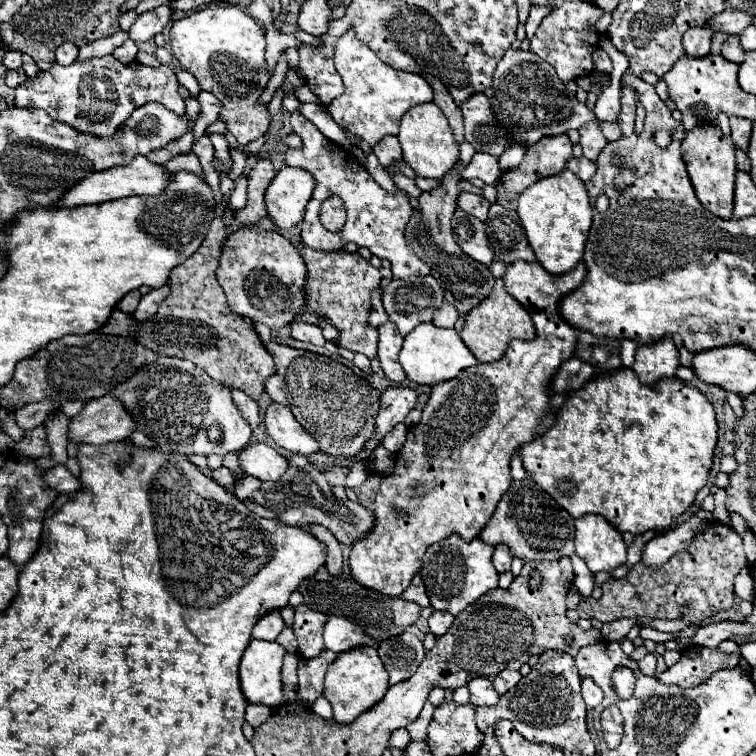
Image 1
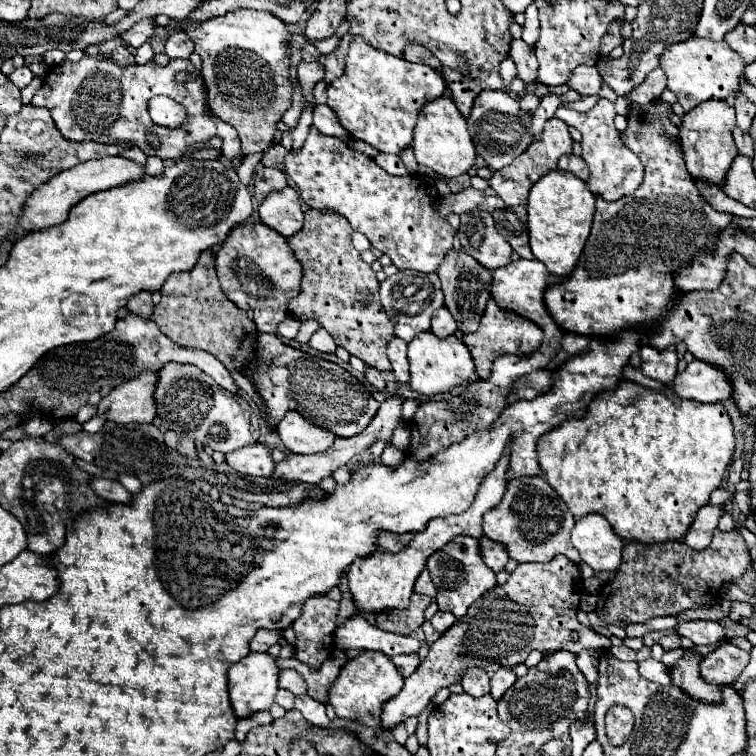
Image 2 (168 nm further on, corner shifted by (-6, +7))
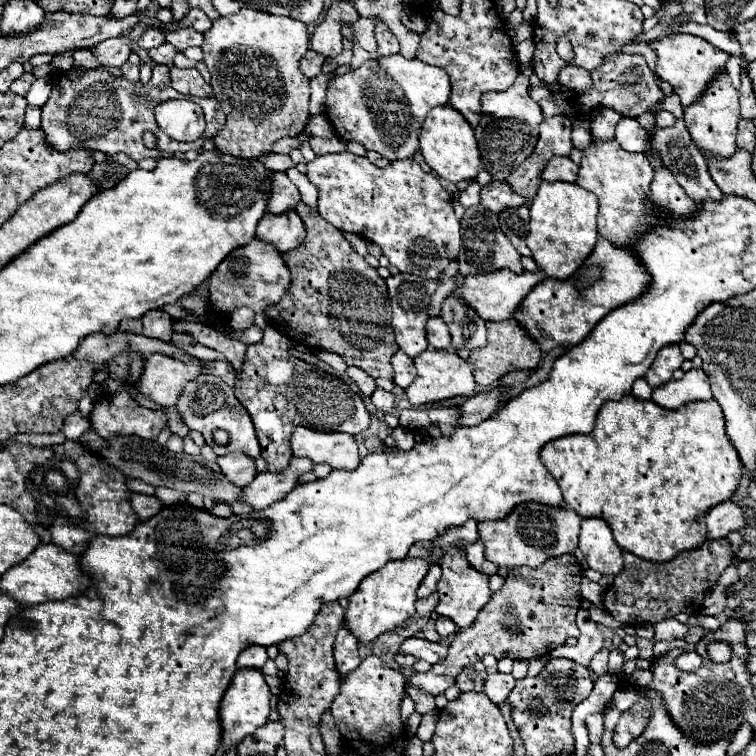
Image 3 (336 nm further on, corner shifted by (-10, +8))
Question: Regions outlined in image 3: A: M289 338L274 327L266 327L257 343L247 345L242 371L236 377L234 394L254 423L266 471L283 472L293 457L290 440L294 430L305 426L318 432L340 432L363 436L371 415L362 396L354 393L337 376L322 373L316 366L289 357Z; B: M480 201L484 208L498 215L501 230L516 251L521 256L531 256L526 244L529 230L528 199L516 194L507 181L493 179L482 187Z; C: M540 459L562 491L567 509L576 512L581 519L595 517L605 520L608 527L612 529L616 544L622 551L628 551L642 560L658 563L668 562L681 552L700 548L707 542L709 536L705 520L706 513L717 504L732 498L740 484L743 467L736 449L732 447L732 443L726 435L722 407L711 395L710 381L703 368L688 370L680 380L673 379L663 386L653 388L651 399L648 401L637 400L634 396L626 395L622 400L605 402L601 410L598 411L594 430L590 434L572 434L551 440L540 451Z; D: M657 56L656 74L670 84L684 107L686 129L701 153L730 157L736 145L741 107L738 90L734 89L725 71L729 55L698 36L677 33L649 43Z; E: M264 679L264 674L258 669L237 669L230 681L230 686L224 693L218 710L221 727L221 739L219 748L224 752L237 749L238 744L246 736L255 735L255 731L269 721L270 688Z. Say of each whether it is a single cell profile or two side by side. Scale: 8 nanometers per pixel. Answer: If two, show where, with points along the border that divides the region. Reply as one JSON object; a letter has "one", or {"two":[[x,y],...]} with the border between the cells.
{"A":"one","B":{"two":[[527,205],[505,208],[496,214]]},"C":{"two":[[650,399],[662,407],[670,409],[675,409],[687,401],[712,399]]},"D":{"two":[[725,71],[716,75],[697,98],[684,107]]},"E":"one"}

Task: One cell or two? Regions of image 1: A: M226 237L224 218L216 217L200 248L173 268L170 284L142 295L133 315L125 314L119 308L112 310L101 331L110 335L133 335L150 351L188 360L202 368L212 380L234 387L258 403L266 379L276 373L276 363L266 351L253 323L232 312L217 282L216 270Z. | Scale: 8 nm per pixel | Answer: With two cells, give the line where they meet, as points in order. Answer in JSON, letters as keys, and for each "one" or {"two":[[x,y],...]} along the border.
{"A":{"two":[[170,284],[169,292],[153,316],[145,322],[138,322],[133,315]]}}

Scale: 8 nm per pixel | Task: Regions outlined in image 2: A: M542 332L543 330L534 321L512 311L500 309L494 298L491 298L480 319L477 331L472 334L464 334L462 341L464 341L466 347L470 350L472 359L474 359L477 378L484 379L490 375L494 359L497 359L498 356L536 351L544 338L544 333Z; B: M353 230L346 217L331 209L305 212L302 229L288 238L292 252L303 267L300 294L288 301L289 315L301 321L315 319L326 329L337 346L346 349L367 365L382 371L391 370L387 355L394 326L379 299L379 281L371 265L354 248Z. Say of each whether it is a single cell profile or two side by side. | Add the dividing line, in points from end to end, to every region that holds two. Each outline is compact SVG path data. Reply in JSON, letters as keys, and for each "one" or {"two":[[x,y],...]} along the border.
{"A":"one","B":"one"}

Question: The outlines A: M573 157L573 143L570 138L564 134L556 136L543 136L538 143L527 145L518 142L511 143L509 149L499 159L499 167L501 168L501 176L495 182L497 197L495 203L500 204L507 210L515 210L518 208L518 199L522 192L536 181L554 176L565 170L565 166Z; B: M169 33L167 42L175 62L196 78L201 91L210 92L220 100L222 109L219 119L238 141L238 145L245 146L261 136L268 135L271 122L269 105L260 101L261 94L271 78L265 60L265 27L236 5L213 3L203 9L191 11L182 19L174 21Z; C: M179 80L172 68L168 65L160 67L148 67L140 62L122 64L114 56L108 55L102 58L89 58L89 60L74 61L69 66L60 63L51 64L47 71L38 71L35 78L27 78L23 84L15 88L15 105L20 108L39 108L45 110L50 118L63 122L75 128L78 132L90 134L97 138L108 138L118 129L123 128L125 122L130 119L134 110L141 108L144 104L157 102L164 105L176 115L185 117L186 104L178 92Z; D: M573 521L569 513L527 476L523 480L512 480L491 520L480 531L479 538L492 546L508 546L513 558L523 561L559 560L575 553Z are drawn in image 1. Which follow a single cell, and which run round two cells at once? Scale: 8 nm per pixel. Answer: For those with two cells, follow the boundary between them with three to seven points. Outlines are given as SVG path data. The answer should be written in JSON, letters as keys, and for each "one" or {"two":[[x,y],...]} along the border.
{"A":{"two":[[529,145],[522,159],[515,166],[501,171]]},"B":"one","C":"one","D":"one"}

